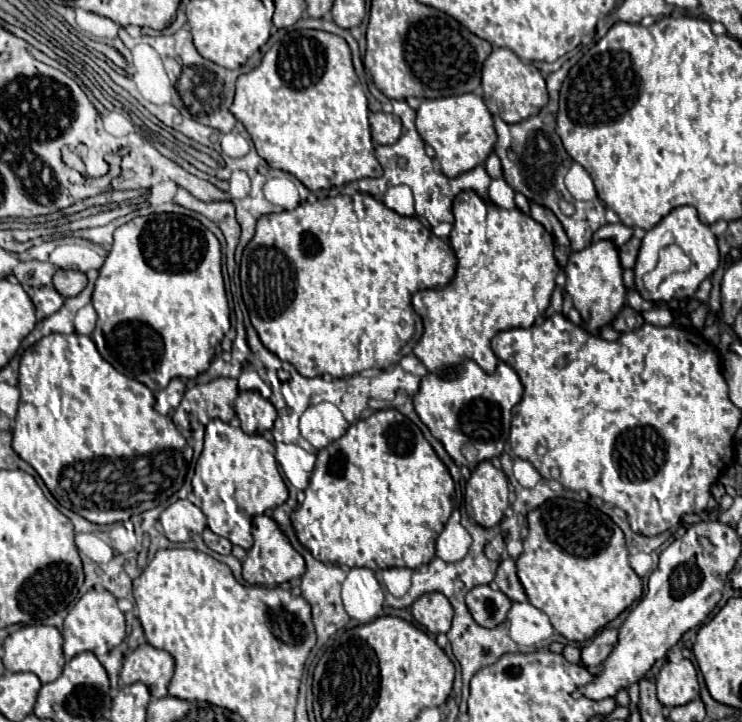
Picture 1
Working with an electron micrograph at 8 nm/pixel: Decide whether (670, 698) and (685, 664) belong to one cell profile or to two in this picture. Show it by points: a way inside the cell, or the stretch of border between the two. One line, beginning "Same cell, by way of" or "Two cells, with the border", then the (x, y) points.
Same cell, by way of (678, 680)

